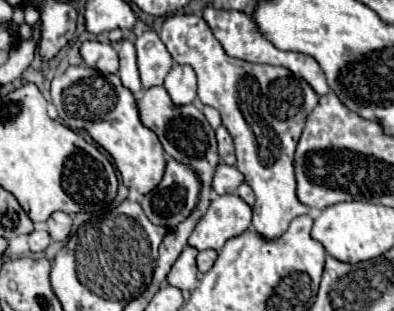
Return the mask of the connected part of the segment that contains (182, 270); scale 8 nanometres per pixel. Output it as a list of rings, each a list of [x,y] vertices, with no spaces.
[[[185,247],[183,253],[179,255],[179,259],[173,263],[169,275],[167,275],[167,283],[181,289],[181,291],[193,291],[197,285],[197,265],[195,265],[195,255],[197,251],[193,251],[193,247]]]

